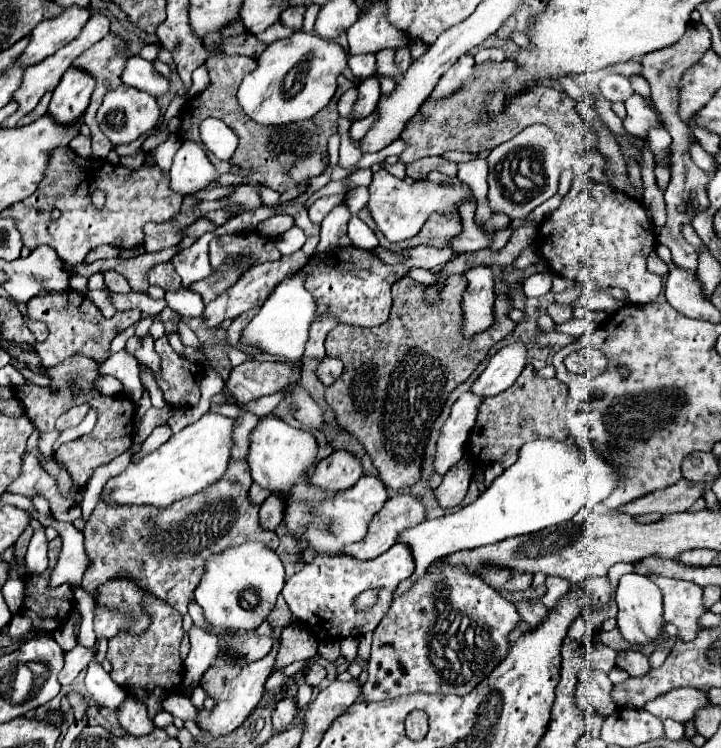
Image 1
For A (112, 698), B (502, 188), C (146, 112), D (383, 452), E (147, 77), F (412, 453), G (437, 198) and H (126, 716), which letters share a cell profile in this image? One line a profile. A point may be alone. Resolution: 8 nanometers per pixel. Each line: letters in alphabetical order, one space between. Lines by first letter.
A
B
C
D F
E
G
H

